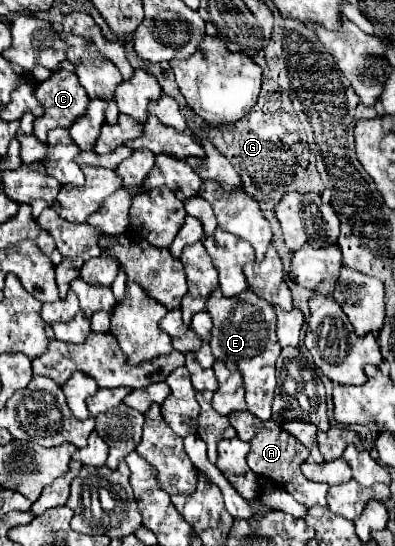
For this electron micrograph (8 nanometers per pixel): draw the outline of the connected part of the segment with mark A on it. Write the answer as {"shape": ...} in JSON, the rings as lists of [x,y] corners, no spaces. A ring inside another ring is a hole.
{"shape":[[[231,411],[227,417],[229,417],[231,425],[235,427],[237,437],[243,439],[243,441],[247,441],[251,445],[251,451],[247,455],[247,465],[251,467],[253,473],[257,473],[261,477],[267,477],[267,479],[271,479],[275,483],[281,483],[279,487],[287,489],[305,507],[313,507],[313,505],[327,507],[325,495],[327,495],[329,487],[327,485],[317,485],[317,483],[313,483],[313,481],[309,481],[309,479],[303,477],[299,465],[303,461],[307,461],[309,451],[295,437],[291,437],[283,429],[279,429],[277,423],[253,417],[253,413],[249,413],[249,411]]]}

